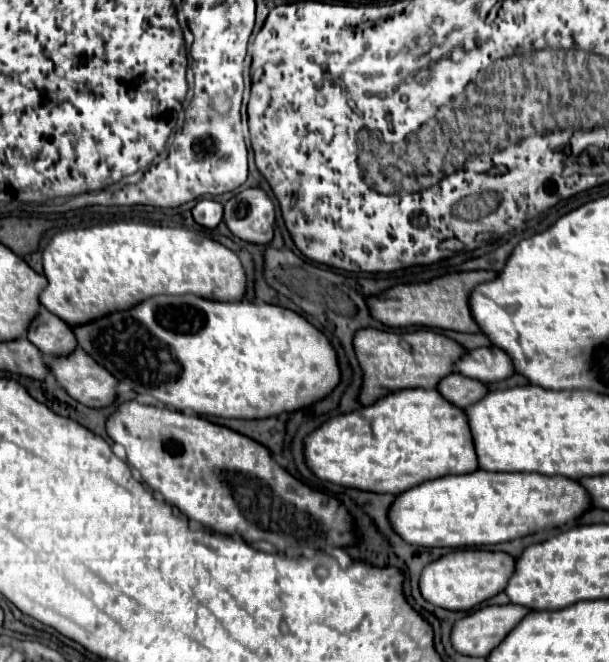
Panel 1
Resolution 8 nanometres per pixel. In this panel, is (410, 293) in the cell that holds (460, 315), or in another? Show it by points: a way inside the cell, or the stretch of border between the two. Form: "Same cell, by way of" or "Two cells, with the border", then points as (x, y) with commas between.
Same cell, by way of (435, 304)

